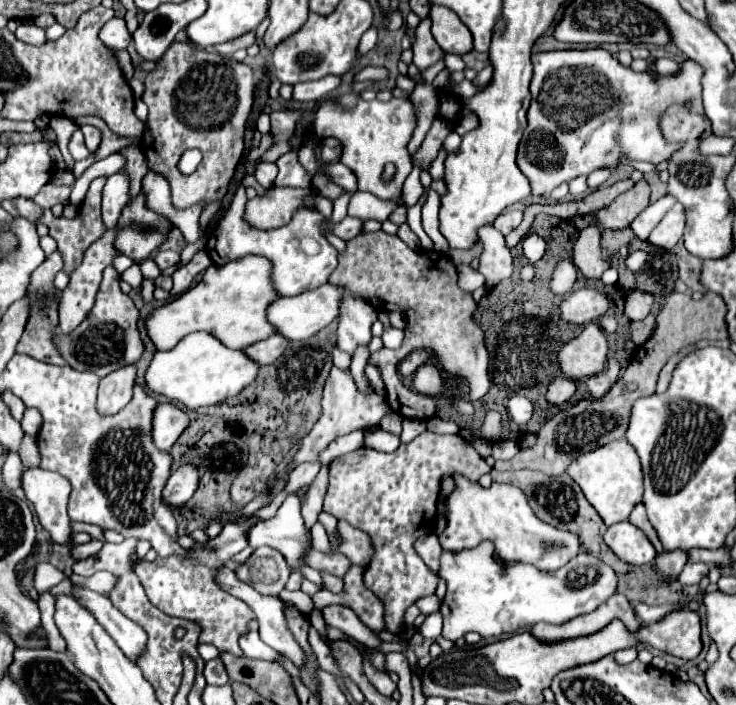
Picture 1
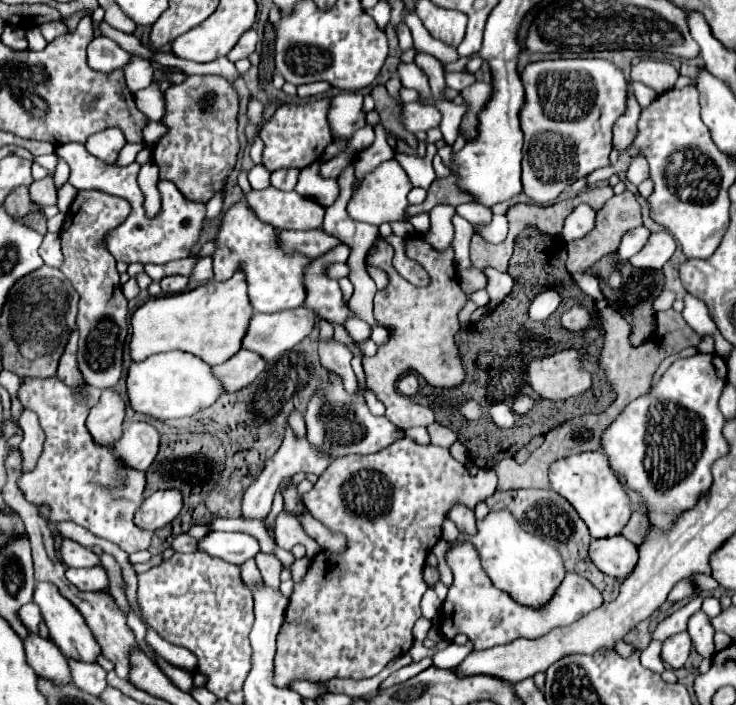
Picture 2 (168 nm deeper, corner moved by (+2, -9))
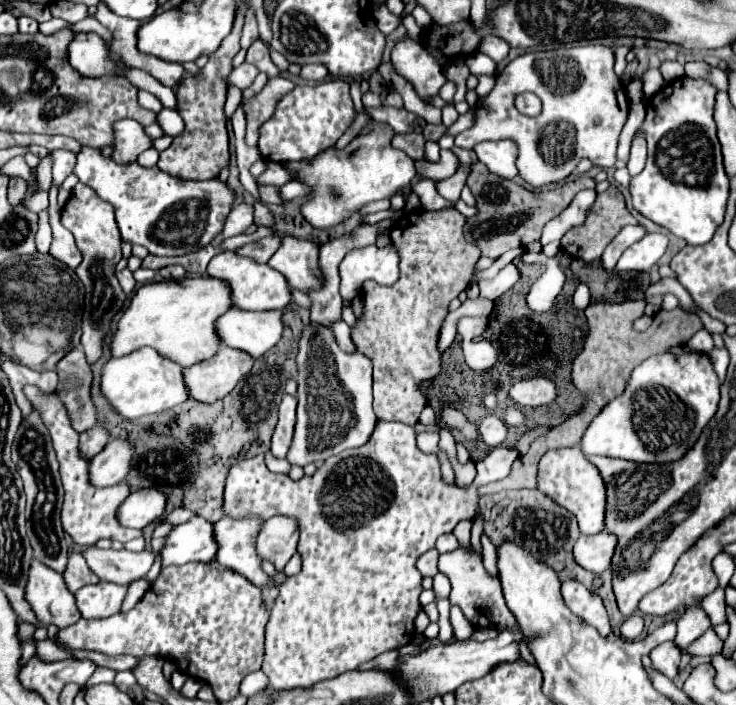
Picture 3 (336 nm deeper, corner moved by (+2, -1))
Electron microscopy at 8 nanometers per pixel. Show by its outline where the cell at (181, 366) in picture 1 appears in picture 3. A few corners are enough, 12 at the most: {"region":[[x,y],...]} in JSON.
{"region":[[154,348],[112,358],[102,392],[128,420],[190,400]]}

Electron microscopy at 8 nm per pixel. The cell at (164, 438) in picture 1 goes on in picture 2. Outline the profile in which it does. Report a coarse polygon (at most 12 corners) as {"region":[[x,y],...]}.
{"region":[[132,422],[114,444],[122,466],[144,472],[158,454],[158,432]]}

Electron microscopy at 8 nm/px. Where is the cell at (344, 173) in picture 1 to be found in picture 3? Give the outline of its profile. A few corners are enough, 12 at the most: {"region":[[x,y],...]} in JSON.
{"region":[[300,180],[288,182],[280,188],[286,200],[304,198],[310,186]]}

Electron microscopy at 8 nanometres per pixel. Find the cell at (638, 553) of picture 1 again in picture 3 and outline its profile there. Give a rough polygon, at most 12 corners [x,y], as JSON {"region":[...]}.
{"region":[[580,536],[574,560],[590,572],[610,568],[618,538]]}

